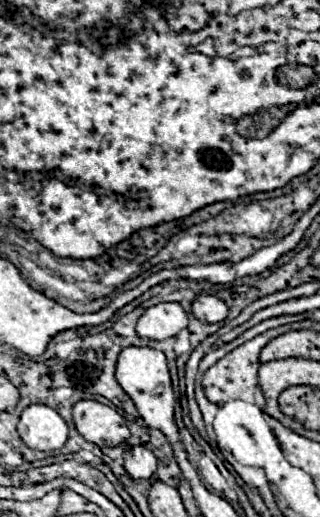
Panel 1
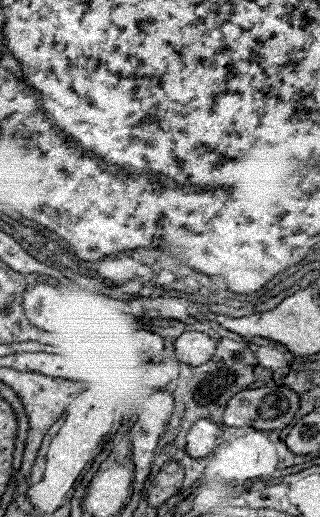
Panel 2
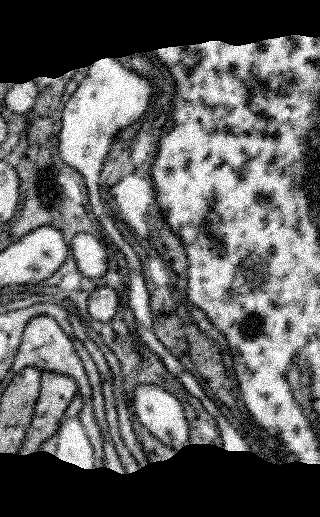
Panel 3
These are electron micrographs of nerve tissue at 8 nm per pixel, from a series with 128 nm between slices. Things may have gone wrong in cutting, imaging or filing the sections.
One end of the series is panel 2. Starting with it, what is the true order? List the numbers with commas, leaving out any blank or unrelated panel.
2, 3, 1

